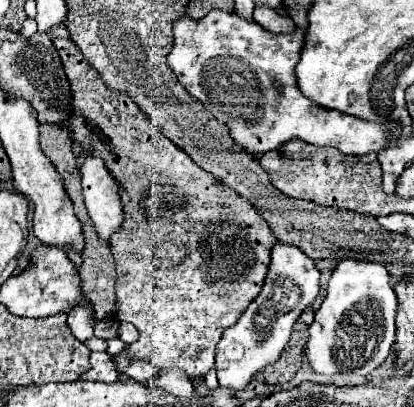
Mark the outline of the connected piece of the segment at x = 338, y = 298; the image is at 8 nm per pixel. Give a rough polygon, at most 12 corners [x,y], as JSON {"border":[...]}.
{"border":[[343,259],[309,327],[313,371],[367,377],[395,341],[381,263]]}

